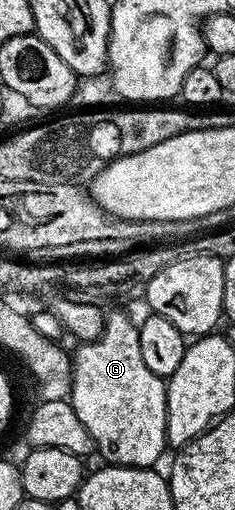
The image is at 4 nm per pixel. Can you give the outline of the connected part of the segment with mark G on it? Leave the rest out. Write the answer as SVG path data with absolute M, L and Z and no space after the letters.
M114 312L105 317L102 333L100 338L89 342L82 342L77 345L74 356L72 352L72 371L70 376L70 393L68 399L72 407L76 410L80 422L84 422L84 426L88 426L88 434L92 434L94 439L94 446L97 455L102 455L103 461L109 462L114 466L121 466L124 468L154 468L157 465L157 460L161 458L162 451L167 451L168 445L166 442L166 380L161 376L152 374L152 370L148 370L148 366L144 366L144 358L140 355L140 334L138 333L138 324L135 321L130 321L128 317L122 312Z

